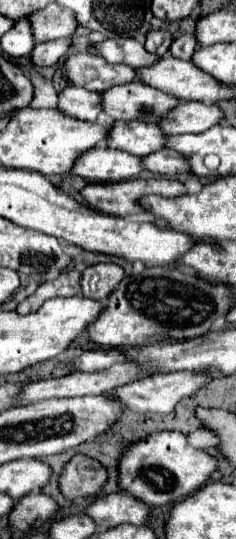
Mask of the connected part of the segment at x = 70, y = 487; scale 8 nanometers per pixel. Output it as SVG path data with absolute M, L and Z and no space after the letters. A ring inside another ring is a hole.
M84 454L72 456L72 460L64 466L58 486L64 498L74 500L82 496L92 496L100 492L102 484L106 482L106 470L102 464L94 458L88 458Z

